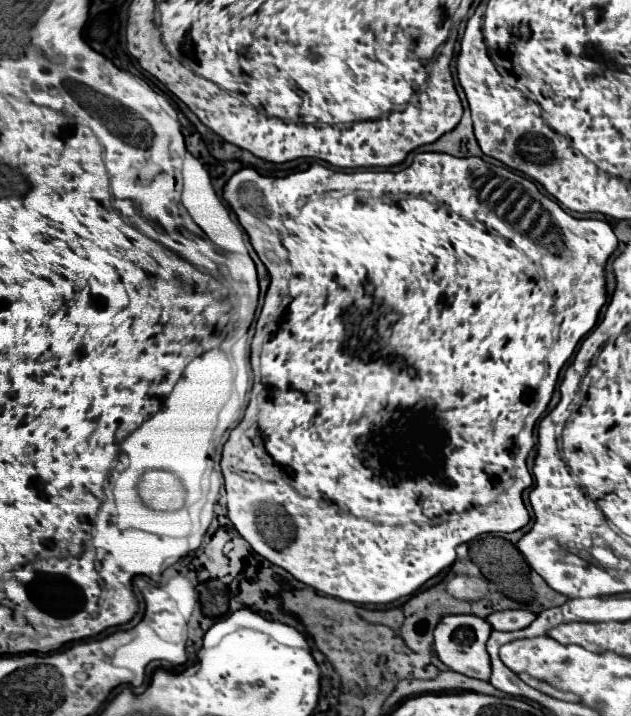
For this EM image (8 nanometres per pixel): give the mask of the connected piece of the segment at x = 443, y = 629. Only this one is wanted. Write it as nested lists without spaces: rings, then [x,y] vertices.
[[[452,614],[444,616],[444,620],[438,622],[434,628],[434,648],[442,664],[446,664],[450,670],[476,678],[476,680],[490,680],[490,656],[486,652],[486,642],[490,638],[492,628],[484,618],[470,616],[470,614]]]

